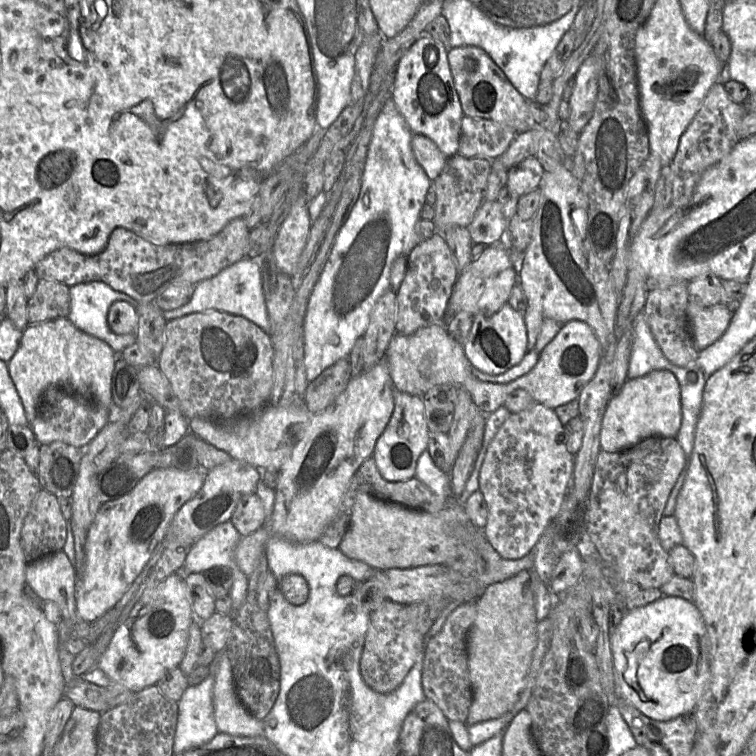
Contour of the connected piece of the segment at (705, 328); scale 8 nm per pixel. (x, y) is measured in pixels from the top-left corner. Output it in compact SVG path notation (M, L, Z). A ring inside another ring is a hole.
M688 301L688 327L696 348L702 351L717 341L727 330L733 315L724 303L702 307Z

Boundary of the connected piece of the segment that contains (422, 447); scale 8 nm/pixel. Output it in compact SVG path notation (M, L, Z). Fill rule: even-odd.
M396 388L393 390L394 410L385 430L378 438L373 458L381 476L390 481L407 481L415 477L421 454L427 450L429 430L425 419L423 399Z

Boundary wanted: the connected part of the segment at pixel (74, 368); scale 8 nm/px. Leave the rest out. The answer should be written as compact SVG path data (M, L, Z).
M67 318L28 324L22 331L19 347L7 362L10 377L24 407L28 424L35 420L44 392L50 387L60 387L104 407L112 407L111 382L117 353L104 341L79 330Z

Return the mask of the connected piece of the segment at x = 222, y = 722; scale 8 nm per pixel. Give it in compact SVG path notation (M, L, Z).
M226 650L218 653L218 671L213 687L213 707L217 729L233 736L264 735L263 720L252 716L239 701Z

